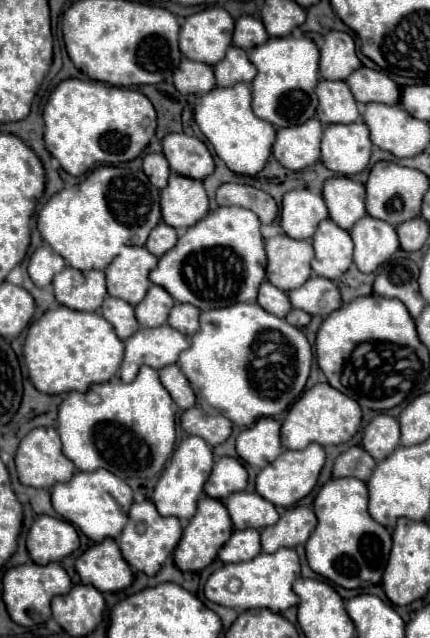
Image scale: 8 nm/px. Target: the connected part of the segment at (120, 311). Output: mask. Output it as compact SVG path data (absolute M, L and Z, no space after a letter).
M107 296L103 306L101 306L101 314L103 314L103 318L107 322L113 324L113 328L115 328L115 332L117 332L117 336L121 340L129 338L139 328L139 322L135 318L133 306L127 306L127 302L123 302L119 298Z

